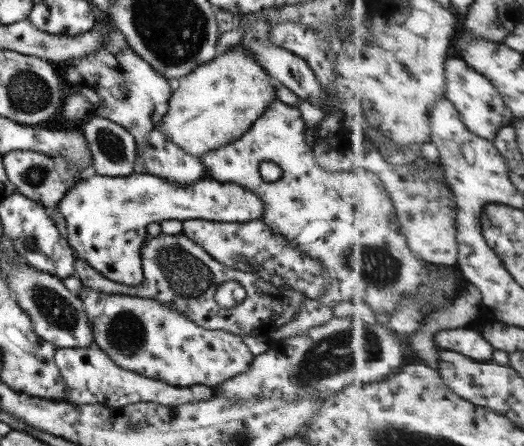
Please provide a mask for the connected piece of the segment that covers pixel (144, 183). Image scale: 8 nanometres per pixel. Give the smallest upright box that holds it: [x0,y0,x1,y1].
[56,173,263,289]

